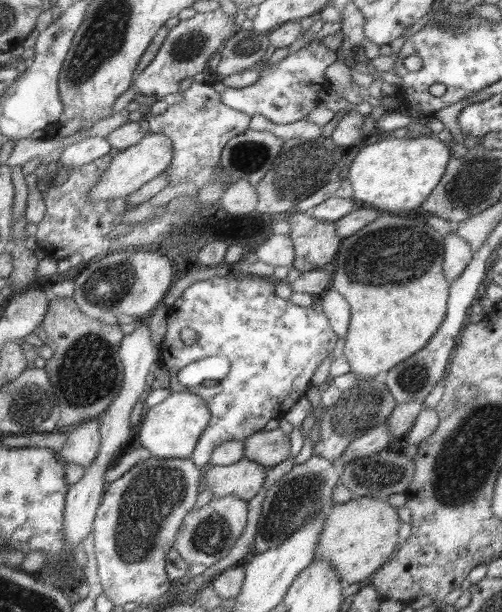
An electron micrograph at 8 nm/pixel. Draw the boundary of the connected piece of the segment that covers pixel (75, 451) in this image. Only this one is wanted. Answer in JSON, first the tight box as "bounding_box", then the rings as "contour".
{"bounding_box":[56,419,100,468],"contour":[[[89,419],[69,429],[63,447],[56,454],[65,463],[72,463],[87,468],[98,454],[100,423]]]}

